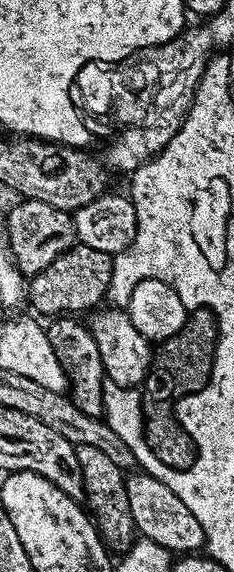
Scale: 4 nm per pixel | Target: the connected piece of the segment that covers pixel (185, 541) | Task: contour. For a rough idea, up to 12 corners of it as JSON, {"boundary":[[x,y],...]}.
{"boundary":[[149,472],[126,476],[128,510],[145,539],[198,554],[192,510]]}

